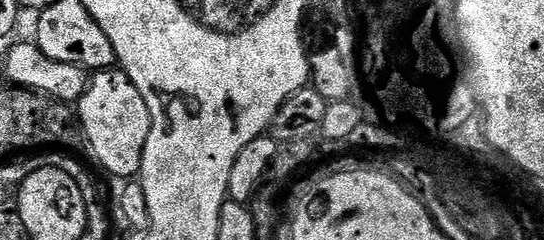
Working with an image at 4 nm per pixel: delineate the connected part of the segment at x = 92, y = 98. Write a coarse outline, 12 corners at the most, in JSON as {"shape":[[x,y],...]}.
{"shape":[[119,68],[78,103],[83,141],[108,174],[139,175],[150,108]]}

